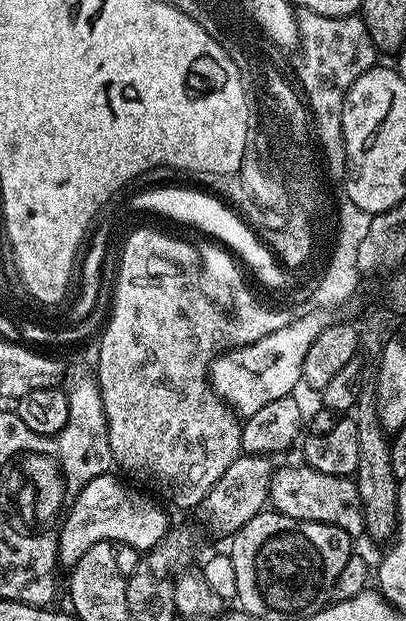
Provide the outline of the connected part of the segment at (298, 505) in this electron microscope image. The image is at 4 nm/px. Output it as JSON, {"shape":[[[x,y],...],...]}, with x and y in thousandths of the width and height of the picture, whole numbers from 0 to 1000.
{"shape":[[[759,750],[744,754],[685,752],[667,770],[663,812],[707,834],[835,847],[862,866],[899,855],[897,821],[889,816],[877,771],[857,767],[815,767]]]}

